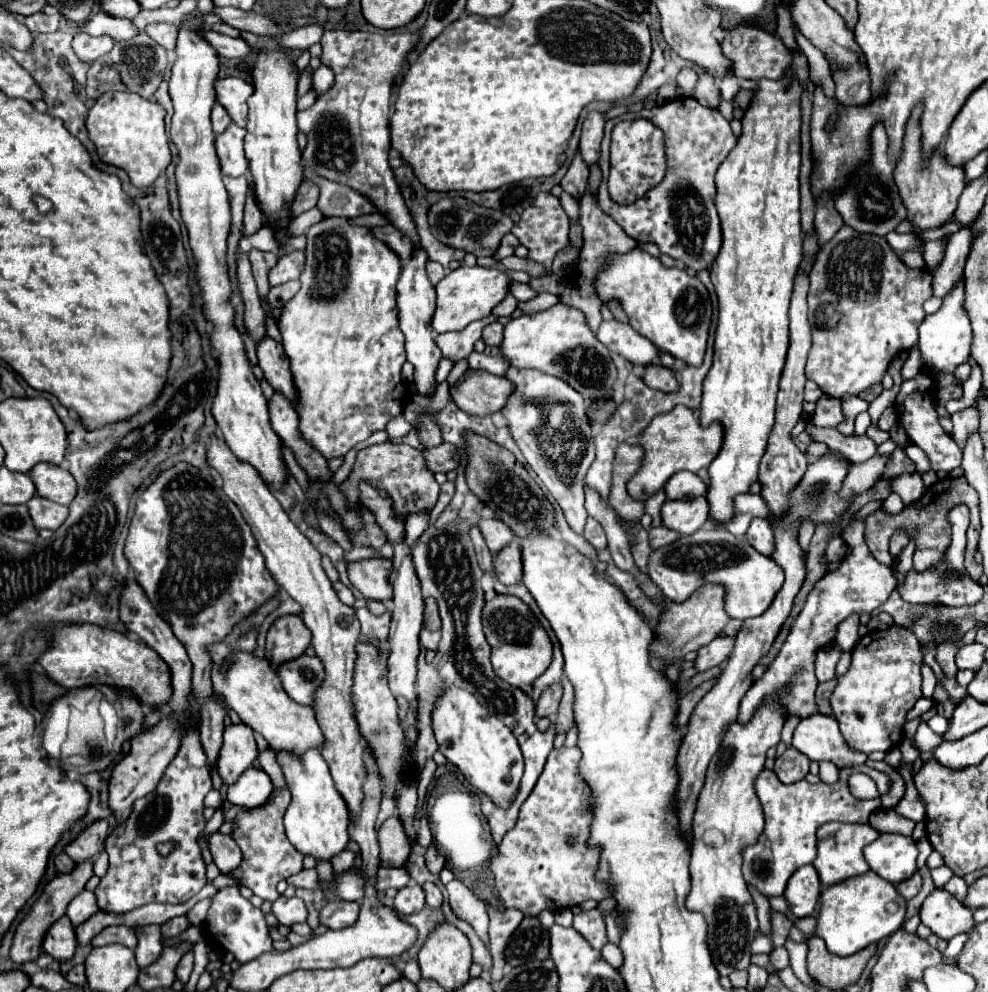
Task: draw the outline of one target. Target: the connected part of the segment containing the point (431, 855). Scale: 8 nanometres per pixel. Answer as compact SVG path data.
M430 845L430 847L426 849L426 855L424 855L424 857L426 857L426 867L428 867L428 871L430 871L434 877L438 877L440 871L444 869L444 865L446 865L446 859L436 853L436 847L434 847L434 845Z

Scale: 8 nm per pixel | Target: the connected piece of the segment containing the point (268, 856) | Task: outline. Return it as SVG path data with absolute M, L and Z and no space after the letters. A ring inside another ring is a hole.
M282 789L266 805L240 813L236 817L236 829L232 833L232 839L238 843L238 847L244 853L244 859L242 859L240 867L236 871L232 871L230 875L240 879L242 885L250 887L254 891L254 895L258 895L270 903L274 903L280 897L280 893L276 891L276 885L282 879L288 879L290 875L302 871L304 855L300 851L296 851L292 847L292 843L288 843L288 837L284 833L284 811L288 809L288 803L290 803L290 791Z

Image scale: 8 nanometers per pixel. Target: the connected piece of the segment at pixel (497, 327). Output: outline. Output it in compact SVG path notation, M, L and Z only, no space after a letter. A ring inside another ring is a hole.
M498 321L488 325L482 333L482 339L486 341L486 345L494 345L494 347L500 347L502 339L504 339L504 325L500 325Z

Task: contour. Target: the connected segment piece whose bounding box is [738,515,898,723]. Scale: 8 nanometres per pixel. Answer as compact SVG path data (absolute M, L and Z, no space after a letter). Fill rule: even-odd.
M852 515L850 523L846 525L846 529L842 533L842 539L850 547L850 555L842 559L838 571L826 573L816 583L816 587L810 591L802 613L792 623L792 631L786 639L778 659L772 661L768 671L758 681L754 681L752 687L746 691L746 695L740 703L738 723L746 723L752 717L754 709L762 703L762 699L768 693L774 693L776 689L780 689L780 694L784 697L784 705L788 711L786 720L792 715L798 715L800 719L804 719L815 714L817 712L815 691L819 684L814 667L816 651L834 641L836 625L840 621L844 621L846 617L850 617L854 613L856 615L872 613L874 609L878 609L882 603L888 601L890 593L898 585L894 569L878 563L874 559L874 555L868 551L868 545L864 543L864 519L856 519L856 515Z

